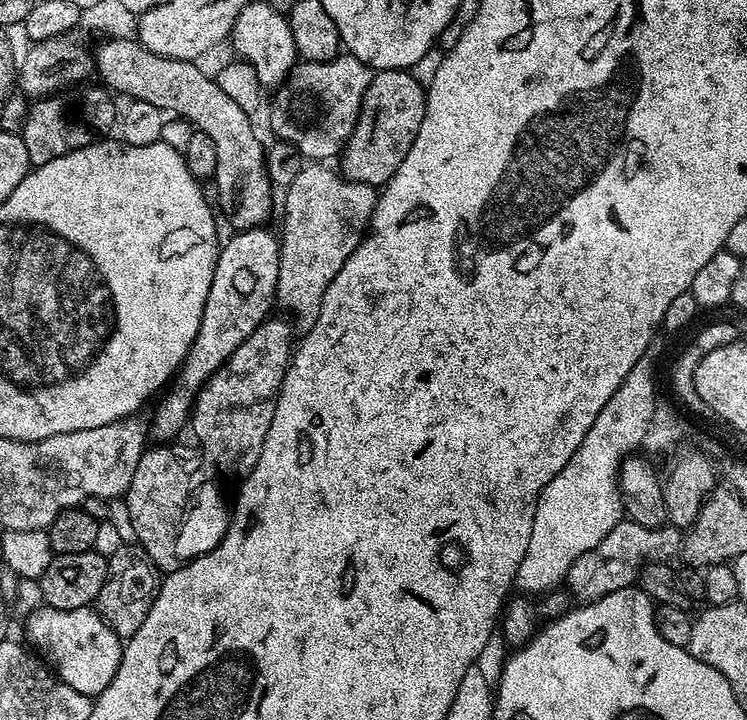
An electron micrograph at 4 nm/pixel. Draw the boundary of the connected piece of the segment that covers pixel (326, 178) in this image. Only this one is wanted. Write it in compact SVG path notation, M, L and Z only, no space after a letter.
M308 162L301 172L295 175L284 194L284 233L279 233L280 266L278 268L278 286L276 298L279 307L284 307L298 321L301 329L307 330L314 326L318 314L322 310L322 298L334 282L334 274L346 266L346 258L354 254L354 250L366 239L372 223L372 215L376 209L377 189L371 184L348 180L335 167L324 162Z

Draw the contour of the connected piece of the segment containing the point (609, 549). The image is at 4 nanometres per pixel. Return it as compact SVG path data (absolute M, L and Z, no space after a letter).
M622 518L615 524L614 529L598 542L598 546L575 560L565 576L565 583L579 603L592 603L606 594L625 591L639 579L641 569L648 563L668 560L672 558L670 556L677 557L682 540L683 531L672 525L650 528Z

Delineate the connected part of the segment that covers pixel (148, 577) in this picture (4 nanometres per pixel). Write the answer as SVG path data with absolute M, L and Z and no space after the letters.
M135 542L116 548L108 556L108 573L106 582L102 582L102 590L94 605L101 618L121 638L133 636L146 622L146 614L150 614L150 606L156 597L156 589L160 587L161 577L156 564L148 557L146 550Z

